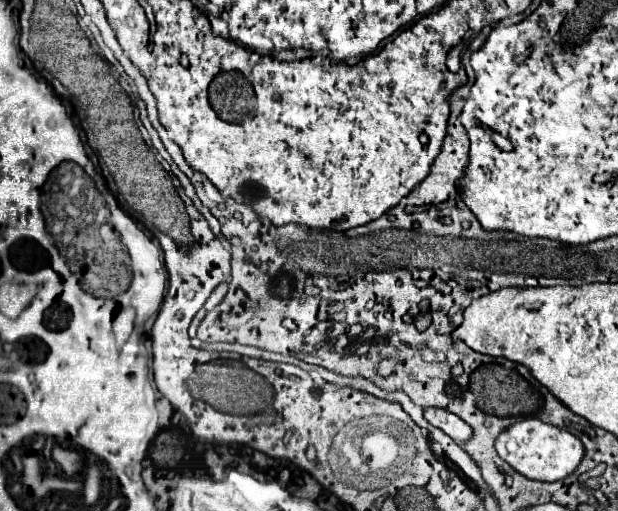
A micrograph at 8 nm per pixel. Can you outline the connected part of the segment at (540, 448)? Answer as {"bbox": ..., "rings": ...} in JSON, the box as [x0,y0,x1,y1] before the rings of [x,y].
{"bbox":[494,418,584,482],"rings":[[[524,418],[514,422],[512,426],[508,426],[494,442],[494,448],[498,452],[498,456],[508,462],[518,474],[530,478],[530,480],[540,480],[540,482],[556,482],[566,478],[568,474],[572,474],[576,470],[576,466],[582,460],[584,448],[582,442],[562,430],[556,428],[552,424],[546,424],[538,418]]]}

